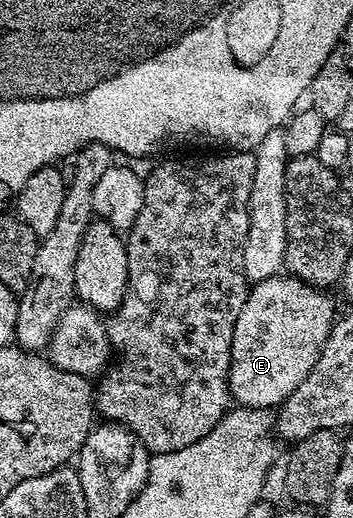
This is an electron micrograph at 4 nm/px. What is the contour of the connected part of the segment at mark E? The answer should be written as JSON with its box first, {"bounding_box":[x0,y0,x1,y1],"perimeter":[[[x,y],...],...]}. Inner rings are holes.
{"bounding_box":[230,274,337,410],"perimeter":[[[290,274],[275,275],[250,287],[234,327],[231,351],[230,390],[238,405],[269,410],[299,388],[316,365],[337,316],[327,294]]]}

